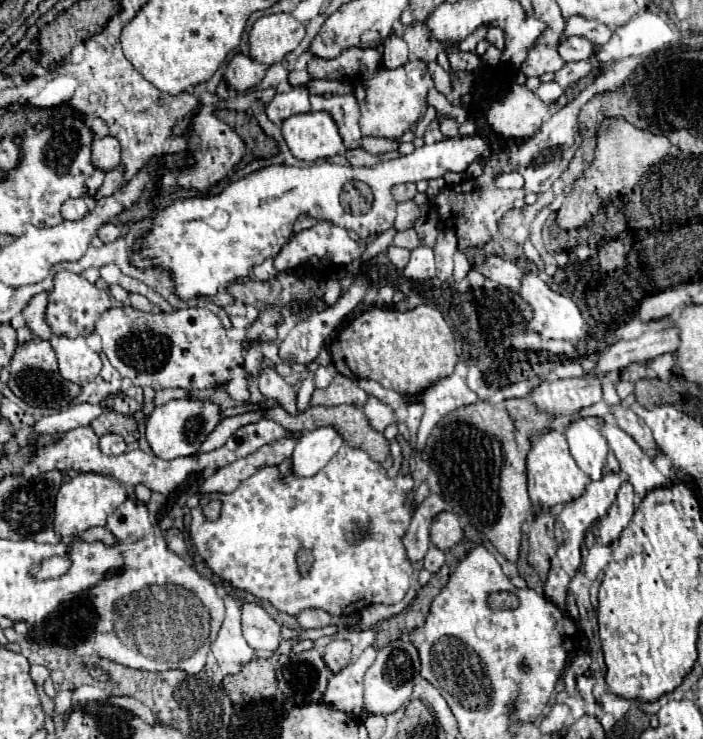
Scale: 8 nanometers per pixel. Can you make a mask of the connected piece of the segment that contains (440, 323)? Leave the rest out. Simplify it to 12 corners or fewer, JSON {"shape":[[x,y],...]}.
{"shape":[[370,308],[332,342],[348,378],[420,394],[458,362],[440,310]]}

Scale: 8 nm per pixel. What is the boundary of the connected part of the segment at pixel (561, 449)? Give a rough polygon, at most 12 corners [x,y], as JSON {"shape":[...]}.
{"shape":[[564,434],[532,438],[530,498],[554,508],[578,498],[590,478]]}

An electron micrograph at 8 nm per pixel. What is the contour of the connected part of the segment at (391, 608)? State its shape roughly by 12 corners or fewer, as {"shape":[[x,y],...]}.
{"shape":[[410,588],[398,604],[370,604],[354,628],[376,628],[402,612],[416,596]]}

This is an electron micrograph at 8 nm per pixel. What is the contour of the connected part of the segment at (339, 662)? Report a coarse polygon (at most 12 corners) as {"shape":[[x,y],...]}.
{"shape":[[332,640],[324,648],[324,662],[332,672],[350,662],[352,644]]}

